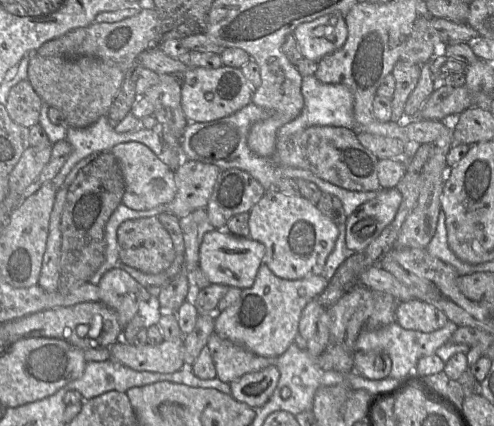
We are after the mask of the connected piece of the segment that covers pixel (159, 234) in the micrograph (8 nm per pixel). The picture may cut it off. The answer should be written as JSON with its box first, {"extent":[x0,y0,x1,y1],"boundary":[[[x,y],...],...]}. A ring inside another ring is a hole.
{"extent":[117,216,175,274],"boundary":[[[157,216],[124,221],[117,230],[119,263],[147,274],[158,274],[170,267],[175,259],[172,239]]]}

